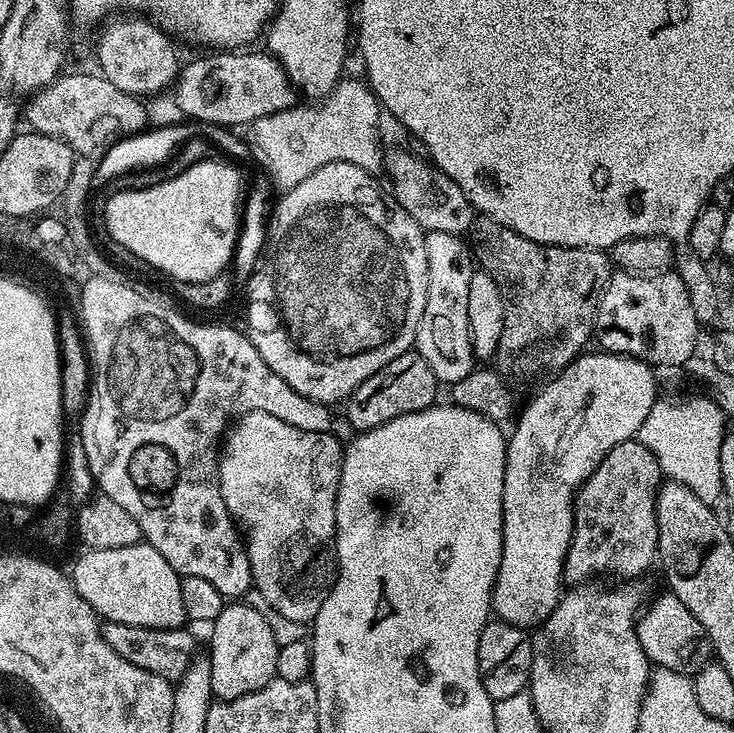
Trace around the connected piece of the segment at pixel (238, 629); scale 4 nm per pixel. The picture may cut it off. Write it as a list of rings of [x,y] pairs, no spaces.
[[[247,602],[225,603],[222,614],[211,621],[212,653],[210,659],[210,678],[212,695],[216,700],[242,698],[262,686],[266,686],[276,676],[276,663],[280,645],[274,638],[266,618],[258,614]]]

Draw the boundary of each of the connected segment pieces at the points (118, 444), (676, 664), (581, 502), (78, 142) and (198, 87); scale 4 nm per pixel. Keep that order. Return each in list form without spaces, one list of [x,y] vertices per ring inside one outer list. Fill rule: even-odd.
[[[91,276],[85,284],[79,285],[80,292],[80,313],[78,319],[82,329],[82,335],[90,349],[90,364],[94,369],[94,408],[96,404],[96,417],[92,420],[92,429],[84,432],[84,445],[86,446],[86,458],[90,462],[92,479],[95,487],[103,495],[114,498],[118,506],[123,506],[126,511],[138,522],[141,537],[182,578],[202,578],[211,582],[218,589],[218,594],[226,598],[240,598],[253,587],[252,567],[248,557],[248,549],[244,547],[241,533],[238,531],[232,515],[226,510],[226,502],[222,502],[222,490],[220,489],[220,474],[218,471],[218,449],[222,444],[222,437],[229,427],[233,418],[239,418],[247,412],[265,412],[274,414],[274,418],[282,418],[282,422],[290,422],[290,426],[298,426],[298,430],[310,430],[311,432],[332,432],[333,409],[326,404],[319,404],[302,394],[295,392],[266,362],[262,362],[262,354],[248,339],[243,331],[236,328],[227,328],[224,324],[195,324],[187,320],[180,312],[143,296],[136,288],[131,288],[131,283],[111,283],[108,279]]]
[[[667,590],[661,592],[661,596],[649,608],[647,605],[637,619],[638,642],[653,665],[695,677],[697,672],[713,663],[712,643],[706,630],[702,630],[702,622],[698,622],[682,602],[678,602],[676,595]]]
[[[635,438],[626,442],[618,442],[606,458],[586,478],[586,482],[576,493],[574,505],[574,530],[570,538],[568,553],[564,559],[563,583],[568,586],[584,586],[589,583],[591,576],[599,572],[613,572],[620,578],[636,578],[658,560],[658,522],[656,521],[656,492],[662,483],[658,458],[642,446]]]
[[[61,74],[23,105],[22,116],[31,131],[66,142],[77,157],[94,157],[96,152],[105,156],[118,141],[139,136],[149,127],[148,108],[144,104],[147,103],[141,97],[118,90],[114,82],[102,75]]]
[[[220,50],[183,65],[176,77],[176,104],[187,119],[201,124],[249,126],[258,118],[297,107],[298,89],[286,70],[267,51]]]

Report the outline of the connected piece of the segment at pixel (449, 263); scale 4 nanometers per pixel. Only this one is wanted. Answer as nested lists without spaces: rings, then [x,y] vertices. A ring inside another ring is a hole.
[[[429,232],[424,241],[428,263],[428,293],[424,316],[416,332],[415,347],[420,356],[430,362],[430,370],[434,370],[437,381],[441,385],[450,386],[466,378],[466,374],[470,374],[474,367],[470,322],[466,318],[466,297],[474,271],[474,257],[471,247],[454,234]]]

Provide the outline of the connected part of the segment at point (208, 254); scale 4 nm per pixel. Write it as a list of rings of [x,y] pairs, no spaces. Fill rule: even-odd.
[[[224,163],[228,164],[192,164],[189,168],[184,166],[181,167],[171,178],[165,178],[155,186],[128,186],[123,190],[117,191],[115,194],[112,194],[112,197],[108,200],[107,232],[112,235],[114,242],[124,244],[126,250],[138,254],[138,258],[142,258],[146,261],[149,269],[164,268],[166,275],[180,276],[176,278],[178,278],[179,283],[181,284],[185,284],[186,282],[206,282],[207,280],[212,279],[212,277],[217,276],[220,271],[229,267],[228,260],[230,261],[230,254],[233,251],[234,206],[238,171],[236,172],[237,165],[235,163]]]

